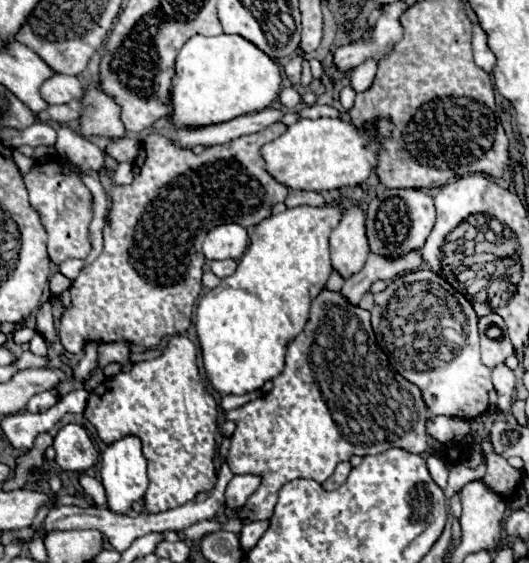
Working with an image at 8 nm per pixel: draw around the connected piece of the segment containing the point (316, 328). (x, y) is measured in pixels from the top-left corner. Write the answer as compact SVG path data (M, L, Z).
M322 290L310 310L310 320L302 334L298 334L286 352L286 368L274 378L274 388L242 408L226 412L228 420L236 422L231 437L230 468L234 475L260 474L262 484L240 508L226 508L230 518L238 518L244 524L256 520L270 520L278 498L278 490L296 478L312 478L324 482L332 476L334 468L350 460L350 456L380 454L388 448L404 448L412 454L424 454L428 448L428 434L424 430L426 404L420 390L404 380L390 364L386 354L376 344L376 336L370 328L370 312L346 304L340 292Z

